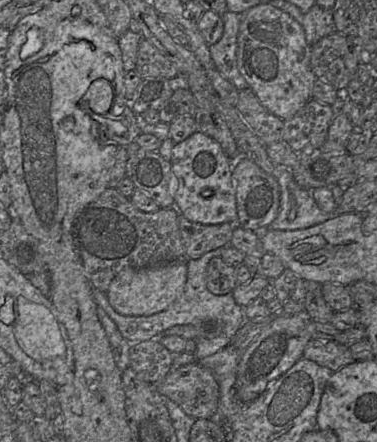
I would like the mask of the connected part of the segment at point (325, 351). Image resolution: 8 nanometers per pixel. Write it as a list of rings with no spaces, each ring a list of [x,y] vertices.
[[[310,339],[304,348],[303,357],[333,372],[355,361],[348,346],[322,339]]]

